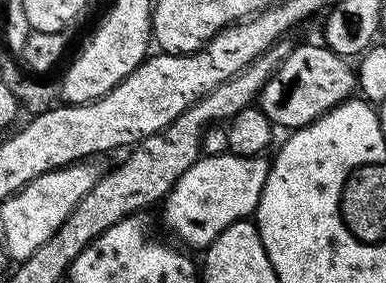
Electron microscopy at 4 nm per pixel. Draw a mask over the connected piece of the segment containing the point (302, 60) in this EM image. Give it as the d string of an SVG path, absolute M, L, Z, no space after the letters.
M324 44L297 46L286 53L277 66L277 71L267 80L259 95L259 105L274 127L286 126L286 131L292 132L300 126L311 124L340 102L354 97L357 89L354 67L340 54Z

